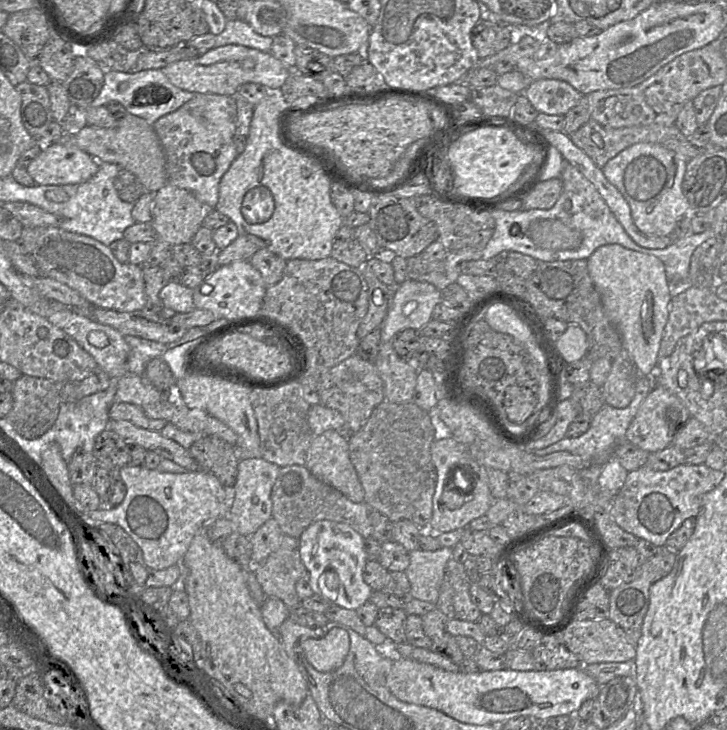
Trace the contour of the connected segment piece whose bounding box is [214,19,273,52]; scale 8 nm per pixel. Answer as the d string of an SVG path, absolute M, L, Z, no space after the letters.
M229 19L224 30L215 38L214 48L224 45L242 45L262 52L270 52L273 38L258 34L246 22Z

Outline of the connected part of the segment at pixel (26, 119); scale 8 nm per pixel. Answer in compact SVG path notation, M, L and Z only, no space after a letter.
M22 82L15 86L21 96L21 119L27 132L36 140L43 135L53 121L47 87Z

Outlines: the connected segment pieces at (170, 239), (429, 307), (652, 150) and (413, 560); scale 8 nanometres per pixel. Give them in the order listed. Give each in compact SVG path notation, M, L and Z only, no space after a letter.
M170 183L165 184L153 195L151 225L157 234L157 242L167 243L170 246L191 243L198 230L203 226L203 221L208 215L209 209L215 208L205 206L193 193L185 189L178 188Z
M407 279L393 289L388 312L380 327L381 342L392 341L405 329L420 331L431 319L442 292L434 285Z
M642 142L621 151L602 171L628 202L636 227L644 234L664 237L672 233L676 220L690 208L682 191L686 165L687 161L674 151L659 144Z
M441 547L435 551L417 549L409 552L405 574L410 583L410 598L436 603L445 567L452 558L451 549Z

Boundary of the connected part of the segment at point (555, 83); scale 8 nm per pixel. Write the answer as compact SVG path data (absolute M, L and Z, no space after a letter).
M539 79L523 92L538 113L564 116L584 96L569 83L558 79Z

